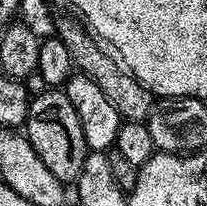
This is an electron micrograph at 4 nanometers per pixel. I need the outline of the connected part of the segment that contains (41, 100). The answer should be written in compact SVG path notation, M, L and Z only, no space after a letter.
M45 89L31 98L24 134L32 149L36 149L40 161L48 165L52 177L67 185L78 180L88 148L84 141L84 129L80 129L80 117L76 117L76 109L72 109L72 101L68 101L65 90Z

